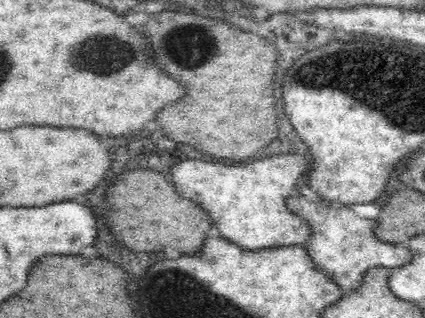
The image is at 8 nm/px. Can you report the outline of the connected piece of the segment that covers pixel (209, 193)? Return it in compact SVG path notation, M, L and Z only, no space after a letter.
M274 154L248 162L246 166L184 160L170 172L176 192L200 204L224 238L246 250L254 250L305 245L309 236L308 223L290 211L287 199L297 192L294 184L306 172L306 166L308 162L300 154Z

